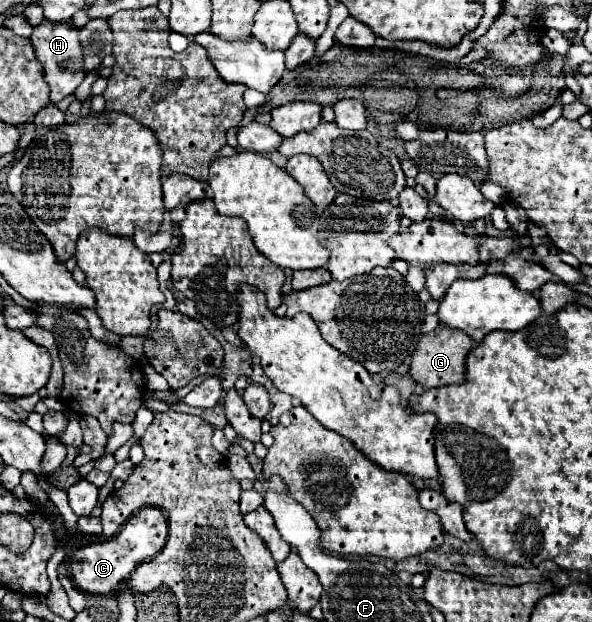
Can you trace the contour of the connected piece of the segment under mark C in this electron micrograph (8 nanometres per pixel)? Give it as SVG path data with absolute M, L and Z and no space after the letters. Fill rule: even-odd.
M143 507L129 517L129 521L121 527L121 531L101 543L91 543L87 547L79 547L71 551L71 579L75 587L83 593L95 595L115 595L119 585L135 571L137 565L155 557L167 539L167 519L163 517L161 509Z

